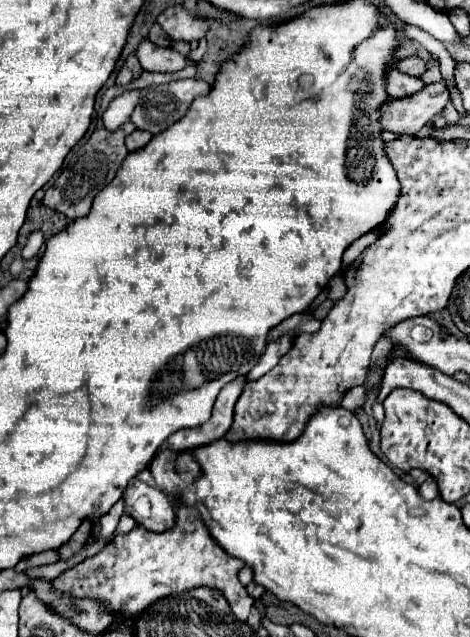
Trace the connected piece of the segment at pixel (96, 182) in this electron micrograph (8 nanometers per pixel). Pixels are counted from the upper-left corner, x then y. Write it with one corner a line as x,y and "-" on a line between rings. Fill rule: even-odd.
98,118
96,122
96,130
92,132
90,140
86,144
82,144
82,148
74,148
70,152
70,156
66,158
60,176
56,178
56,182
46,190
46,196
42,200
44,206
62,212
68,220
76,220
80,216
86,216
90,212
92,200
94,196
112,182
112,178
116,176
116,170
120,168
122,160
126,158
128,150
124,146
124,138
128,134
132,134
136,128
134,124
122,124
118,130
110,132
104,128
102,118

